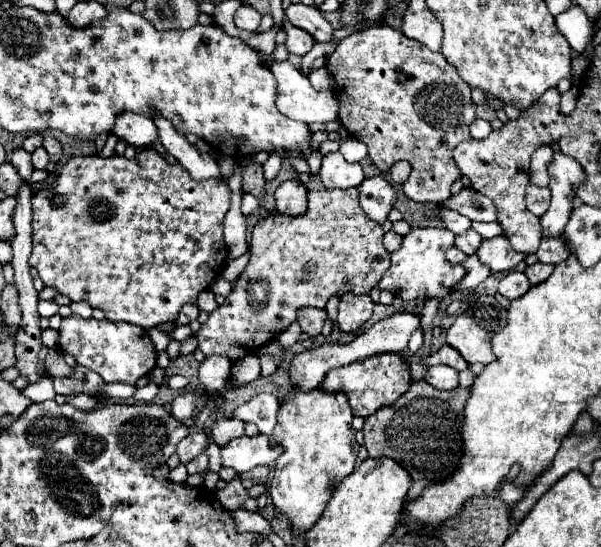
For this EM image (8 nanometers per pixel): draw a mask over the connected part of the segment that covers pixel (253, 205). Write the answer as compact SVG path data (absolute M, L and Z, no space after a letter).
M243 193L243 201L241 201L241 213L243 215L251 215L251 213L257 213L261 211L261 205L255 197L251 197L249 193Z

